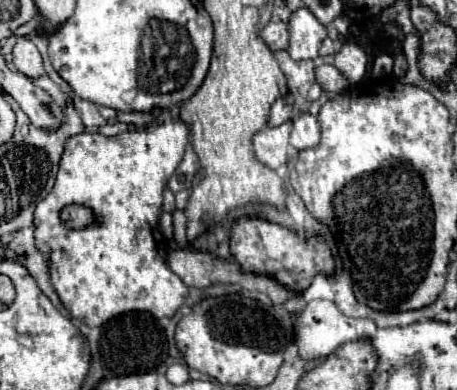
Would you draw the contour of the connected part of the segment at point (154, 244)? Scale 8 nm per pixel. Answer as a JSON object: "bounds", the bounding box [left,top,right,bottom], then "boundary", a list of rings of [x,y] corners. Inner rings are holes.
{"bounds":[35,107,189,327],"boundary":[[[155,107],[151,113],[153,121],[141,131],[127,131],[115,137],[105,137],[101,133],[79,133],[69,137],[61,155],[55,187],[35,207],[35,247],[49,261],[51,285],[71,317],[89,327],[99,327],[127,311],[147,311],[157,319],[173,317],[189,293],[189,287],[167,267],[167,243],[157,229],[163,189],[183,159],[185,145],[189,143],[189,125],[179,121],[171,109]],[[71,203],[91,207],[97,223],[79,231],[65,227],[59,211]]]}

